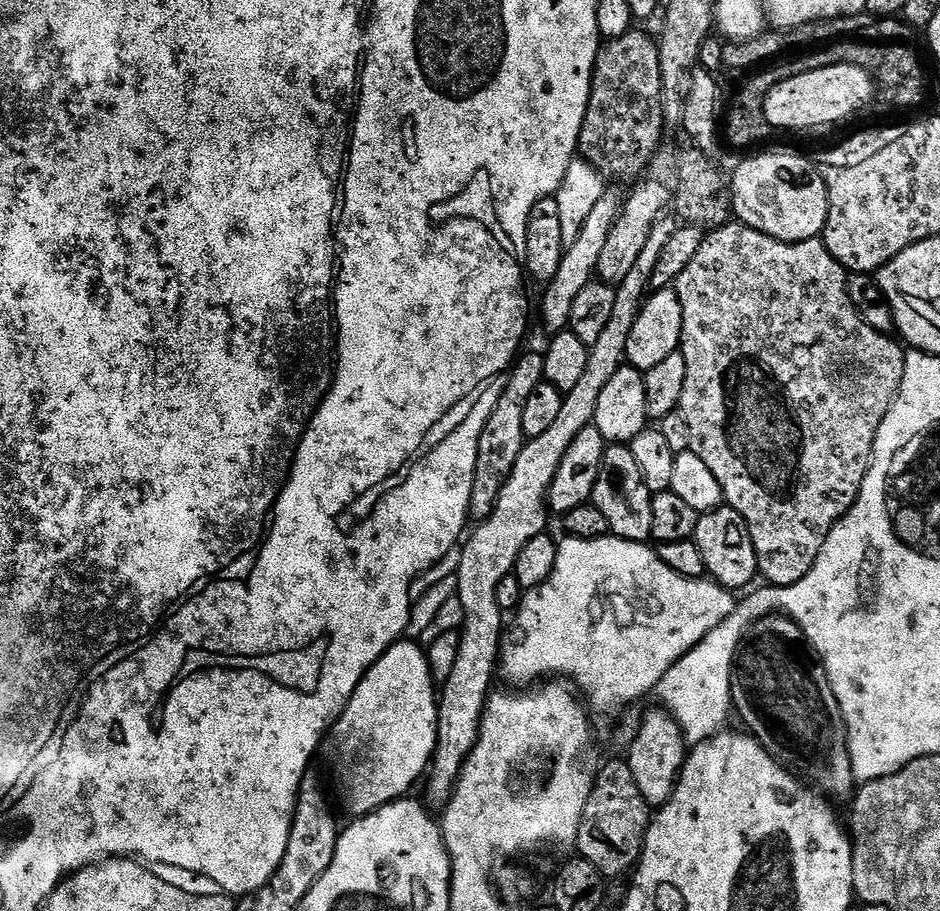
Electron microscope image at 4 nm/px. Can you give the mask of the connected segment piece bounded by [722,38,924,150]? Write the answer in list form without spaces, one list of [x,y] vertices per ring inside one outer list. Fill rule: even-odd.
[[[840,38],[829,43],[821,52],[812,52],[809,56],[800,56],[797,60],[785,59],[773,63],[763,70],[756,70],[747,77],[748,81],[736,92],[732,105],[727,105],[726,119],[722,124],[722,132],[733,144],[733,149],[752,148],[773,135],[773,128],[764,128],[764,124],[744,124],[744,108],[763,108],[766,94],[786,78],[794,78],[798,74],[806,74],[810,70],[818,70],[835,64],[849,64],[866,70],[872,78],[875,91],[880,92],[892,104],[900,108],[912,108],[924,100],[924,68],[920,60],[904,44],[867,44],[864,38]]]

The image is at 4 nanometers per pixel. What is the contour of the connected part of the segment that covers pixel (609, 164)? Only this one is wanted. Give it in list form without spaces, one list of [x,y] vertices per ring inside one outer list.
[[[633,30],[613,40],[605,39],[594,62],[579,155],[609,181],[639,181],[647,172],[652,155],[665,143],[661,94],[660,45],[647,31]]]

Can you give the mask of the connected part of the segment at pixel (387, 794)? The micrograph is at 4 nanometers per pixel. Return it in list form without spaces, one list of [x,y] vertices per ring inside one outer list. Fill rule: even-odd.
[[[408,638],[401,639],[399,642],[391,644],[387,650],[378,658],[378,662],[374,662],[374,666],[362,678],[362,682],[358,682],[358,690],[354,690],[354,694],[350,698],[350,702],[346,706],[346,710],[340,715],[336,723],[332,725],[326,736],[326,752],[328,748],[328,764],[332,767],[332,780],[336,783],[336,792],[340,795],[340,800],[344,803],[344,808],[349,812],[349,817],[359,818],[366,816],[370,812],[375,812],[377,808],[381,808],[383,804],[390,800],[401,799],[405,795],[404,792],[416,780],[416,772],[423,773],[429,767],[432,759],[432,751],[436,748],[436,718],[438,715],[438,685],[432,678],[432,671],[428,665],[428,658],[423,647],[419,648],[416,644],[411,644]]]

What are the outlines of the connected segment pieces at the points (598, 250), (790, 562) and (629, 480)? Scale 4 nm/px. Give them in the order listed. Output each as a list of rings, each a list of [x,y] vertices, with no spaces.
[[[609,187],[602,194],[602,198],[598,198],[594,211],[586,217],[586,223],[582,225],[578,238],[574,238],[574,242],[565,247],[564,257],[558,266],[558,274],[554,274],[554,278],[547,281],[545,288],[548,289],[540,300],[540,312],[544,315],[544,324],[549,328],[549,333],[555,334],[568,328],[574,298],[578,298],[582,286],[593,283],[598,257],[602,254],[606,238],[610,238],[610,230],[616,225],[617,218],[622,215],[622,192],[620,196],[616,188],[619,187]]]
[[[729,222],[705,235],[698,252],[674,283],[674,290],[682,302],[680,348],[688,367],[678,410],[686,418],[686,426],[690,426],[690,451],[698,454],[698,458],[710,466],[714,478],[718,478],[727,507],[742,514],[754,542],[759,575],[765,576],[768,579],[765,581],[777,588],[790,586],[812,572],[812,564],[818,558],[832,525],[851,510],[868,473],[878,426],[882,426],[882,418],[886,418],[892,400],[900,392],[905,349],[891,335],[874,330],[863,320],[848,293],[848,278],[849,273],[832,257],[830,250],[826,250],[823,239],[787,244],[745,224]]]
[[[608,444],[602,454],[602,466],[598,470],[598,482],[594,482],[591,503],[602,510],[609,533],[622,540],[651,541],[653,495],[646,486],[646,478],[642,478],[642,470],[638,470],[638,462],[634,462],[631,447],[628,444]]]

